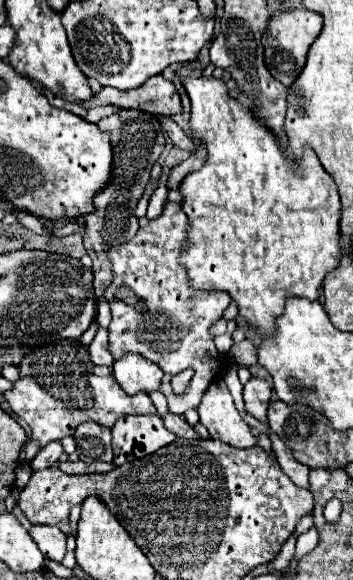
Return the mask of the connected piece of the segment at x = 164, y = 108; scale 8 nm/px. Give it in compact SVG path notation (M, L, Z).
M161 74L151 76L145 84L133 90L117 90L111 86L101 88L93 94L91 100L81 102L85 108L93 106L121 106L121 108L137 108L149 114L163 114L173 116L181 112L181 100L173 82L165 80Z

